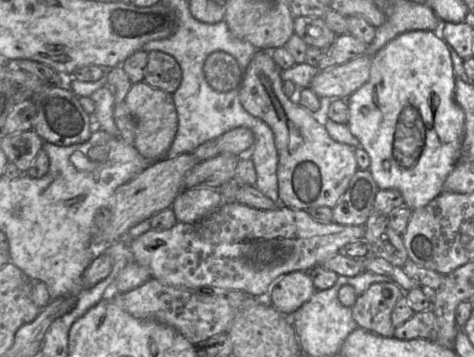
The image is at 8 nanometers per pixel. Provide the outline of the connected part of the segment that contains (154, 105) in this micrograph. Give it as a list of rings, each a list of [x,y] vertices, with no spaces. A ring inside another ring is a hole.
[[[142,81],[132,84],[124,103],[137,123],[134,147],[150,162],[166,158],[178,129],[178,115],[172,94]]]

